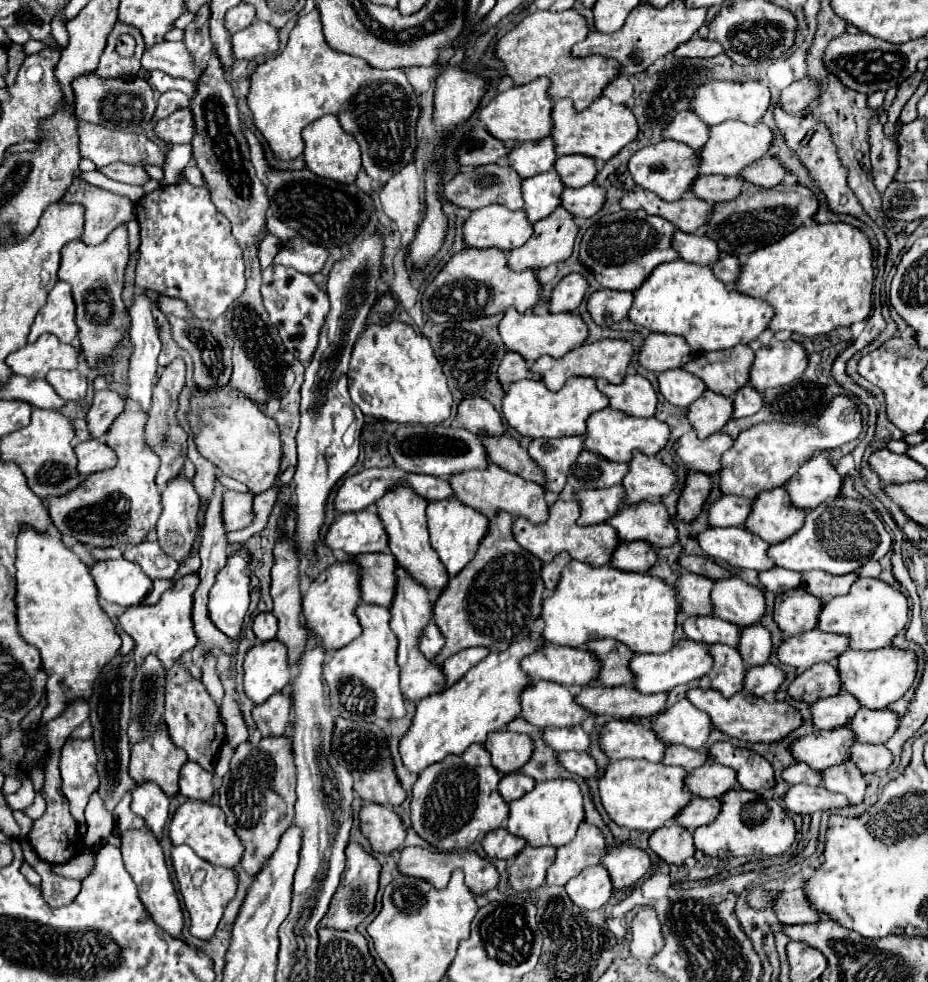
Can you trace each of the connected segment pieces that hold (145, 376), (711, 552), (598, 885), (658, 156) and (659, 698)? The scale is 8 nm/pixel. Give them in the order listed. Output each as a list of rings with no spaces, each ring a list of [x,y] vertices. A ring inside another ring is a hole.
[[[137,294],[133,306],[129,308],[129,316],[131,316],[131,326],[129,326],[129,342],[133,346],[131,358],[129,358],[129,400],[139,402],[141,410],[147,412],[151,406],[151,390],[153,390],[153,382],[157,380],[157,356],[161,352],[161,340],[157,336],[157,328],[155,328],[155,320],[151,316],[151,308],[153,304],[149,302],[149,298],[145,294]]]
[[[743,526],[709,528],[699,534],[699,544],[707,556],[725,560],[735,568],[753,568],[763,572],[775,566],[773,560],[767,556],[771,544]]]
[[[589,866],[579,876],[569,880],[565,884],[565,890],[569,898],[585,910],[597,910],[601,908],[613,892],[613,884],[609,878],[609,872],[605,866]]]
[[[663,140],[651,146],[641,148],[635,152],[629,160],[629,172],[635,180],[637,186],[655,192],[663,200],[681,200],[683,194],[691,188],[691,184],[699,176],[699,162],[697,162],[697,152],[681,142],[675,140]]]
[[[595,684],[577,694],[577,704],[589,708],[593,714],[613,714],[621,718],[653,718],[667,704],[665,694],[641,694],[633,686],[605,688]]]

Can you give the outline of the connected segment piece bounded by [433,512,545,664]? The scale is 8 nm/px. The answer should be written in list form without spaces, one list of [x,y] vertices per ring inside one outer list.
[[[497,514],[497,518],[489,522],[489,532],[481,540],[477,556],[449,580],[435,602],[433,616],[447,640],[443,652],[437,656],[437,664],[471,646],[485,646],[491,652],[507,650],[513,642],[527,638],[531,624],[539,618],[545,592],[541,578],[543,564],[517,544],[511,528],[511,514]]]

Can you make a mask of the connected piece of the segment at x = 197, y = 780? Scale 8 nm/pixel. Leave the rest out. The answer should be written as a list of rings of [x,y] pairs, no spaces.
[[[187,762],[181,768],[181,778],[179,778],[179,786],[181,786],[181,794],[191,798],[191,800],[209,800],[215,792],[215,784],[213,784],[213,774],[203,770],[199,764],[195,762]]]

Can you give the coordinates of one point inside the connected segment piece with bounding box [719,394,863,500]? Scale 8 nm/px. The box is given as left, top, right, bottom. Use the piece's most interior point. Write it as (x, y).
(764, 457)

